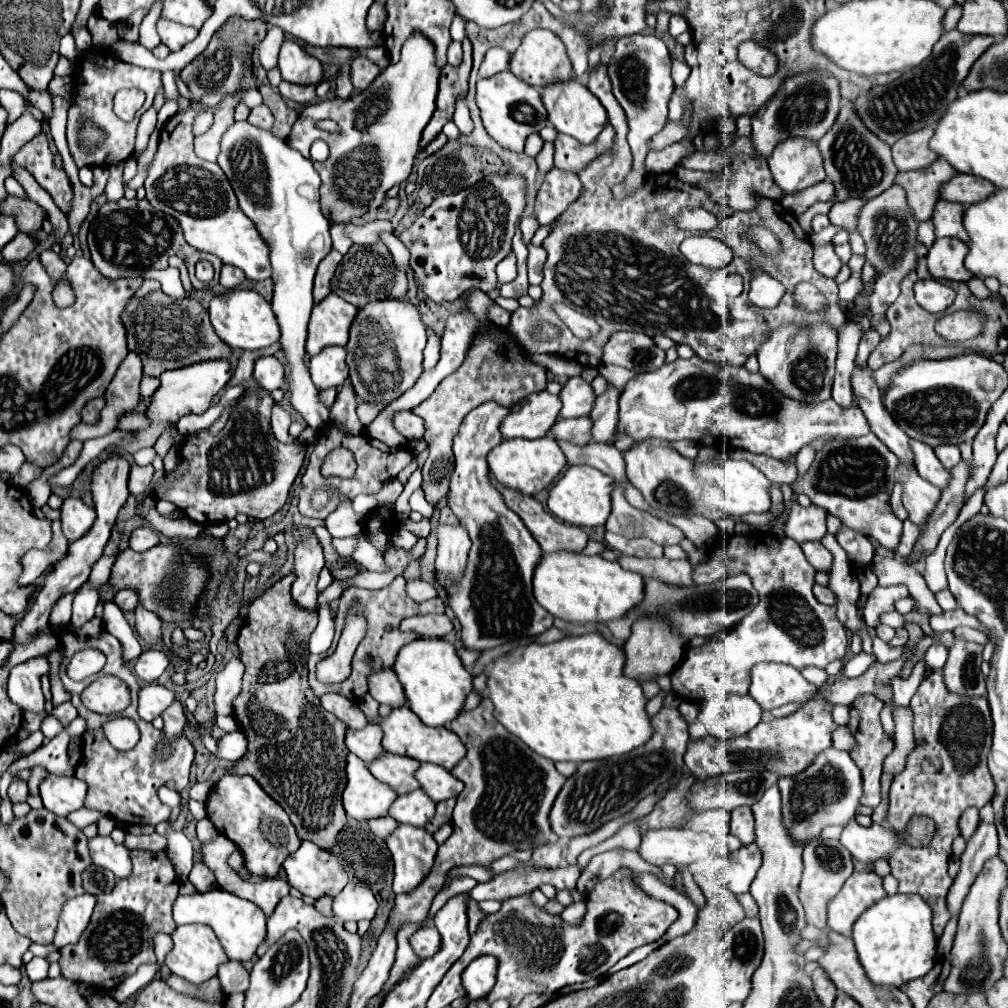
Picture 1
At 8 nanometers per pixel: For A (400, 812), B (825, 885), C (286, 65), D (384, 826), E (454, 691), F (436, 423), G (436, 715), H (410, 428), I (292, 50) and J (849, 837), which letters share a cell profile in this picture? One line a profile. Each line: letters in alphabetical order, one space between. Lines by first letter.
A
B
C I
D
E G
F
H
J

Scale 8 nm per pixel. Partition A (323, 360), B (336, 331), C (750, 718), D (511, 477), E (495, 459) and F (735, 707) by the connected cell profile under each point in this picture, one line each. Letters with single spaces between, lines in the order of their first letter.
A
B
C F
D E

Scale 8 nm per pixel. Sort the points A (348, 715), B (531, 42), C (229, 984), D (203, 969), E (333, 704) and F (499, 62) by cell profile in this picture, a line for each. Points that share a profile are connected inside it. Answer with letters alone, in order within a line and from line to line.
A E
B
C
D
F

